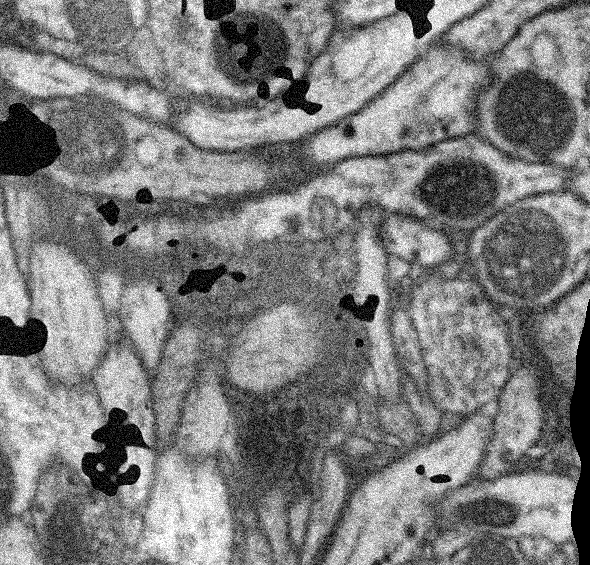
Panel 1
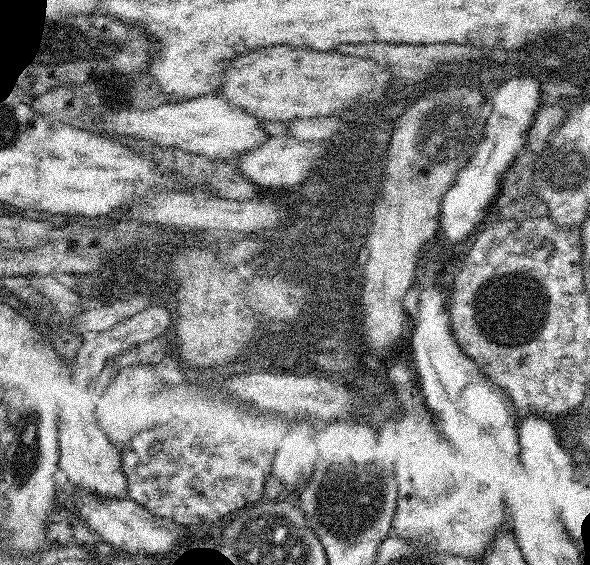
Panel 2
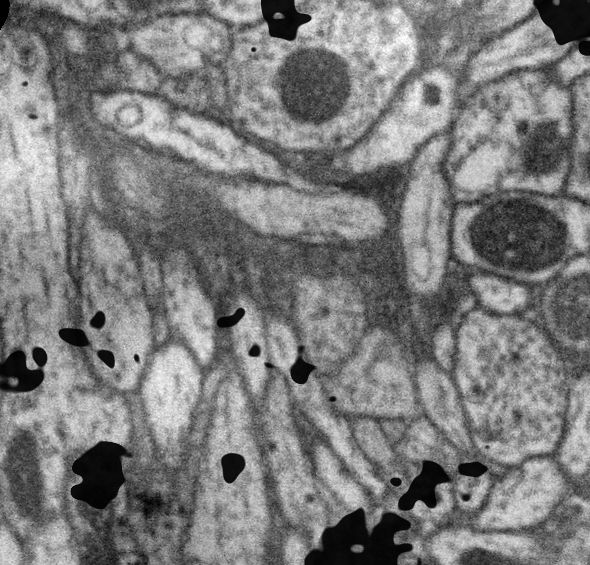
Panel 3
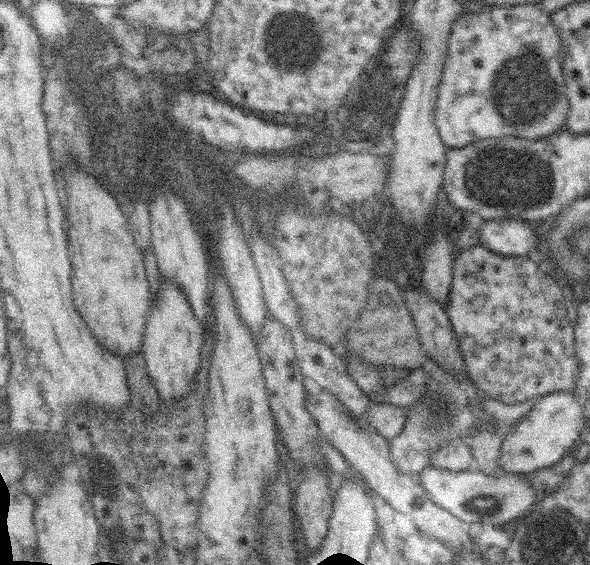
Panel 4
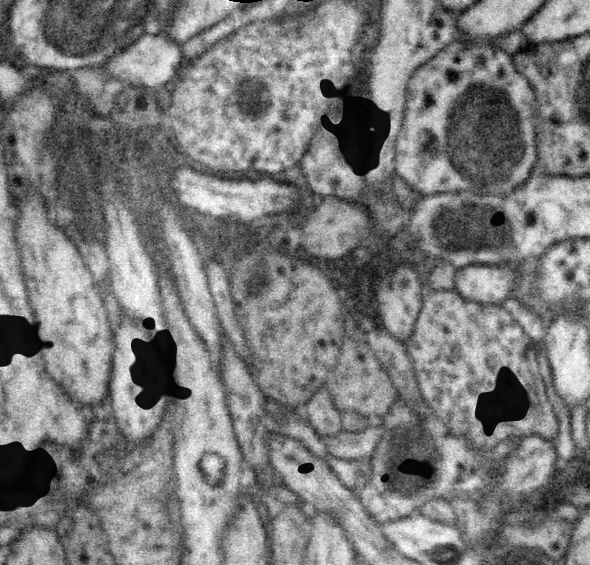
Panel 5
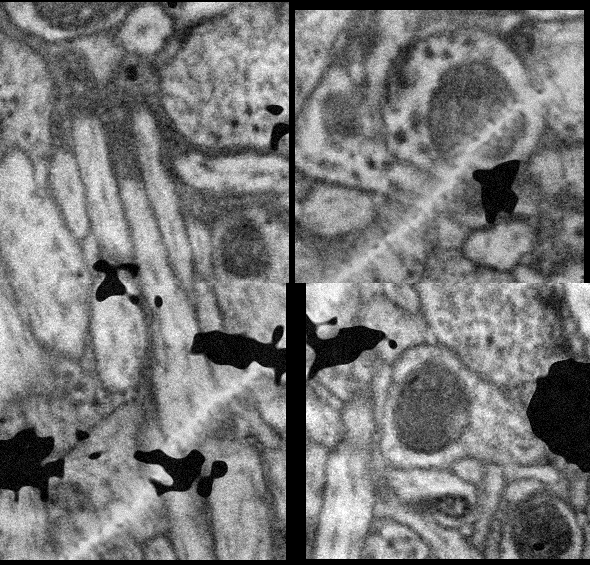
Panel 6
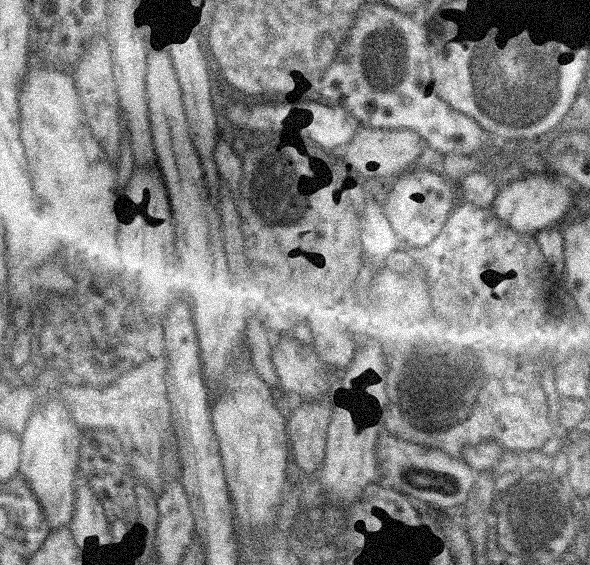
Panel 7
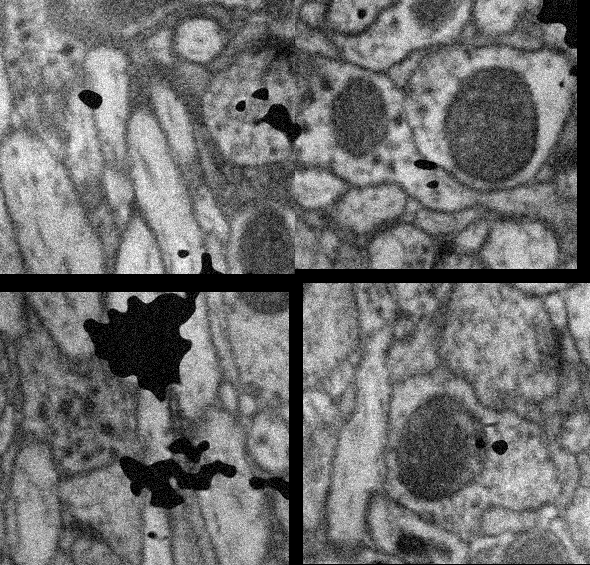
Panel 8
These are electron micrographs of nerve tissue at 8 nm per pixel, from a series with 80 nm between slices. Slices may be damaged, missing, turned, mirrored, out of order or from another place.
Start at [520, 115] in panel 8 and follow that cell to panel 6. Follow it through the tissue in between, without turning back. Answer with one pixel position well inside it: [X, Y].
[465, 107]

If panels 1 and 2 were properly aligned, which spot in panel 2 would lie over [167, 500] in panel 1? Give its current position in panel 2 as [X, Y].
[77, 151]

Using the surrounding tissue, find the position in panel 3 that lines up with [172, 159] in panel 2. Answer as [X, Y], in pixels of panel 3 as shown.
[206, 442]

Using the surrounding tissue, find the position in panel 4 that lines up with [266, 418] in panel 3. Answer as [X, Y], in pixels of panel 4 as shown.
[271, 380]

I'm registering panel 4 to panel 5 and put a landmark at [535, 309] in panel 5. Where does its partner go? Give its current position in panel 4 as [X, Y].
[570, 262]

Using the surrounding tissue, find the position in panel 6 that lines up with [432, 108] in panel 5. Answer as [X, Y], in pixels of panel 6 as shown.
[419, 89]

